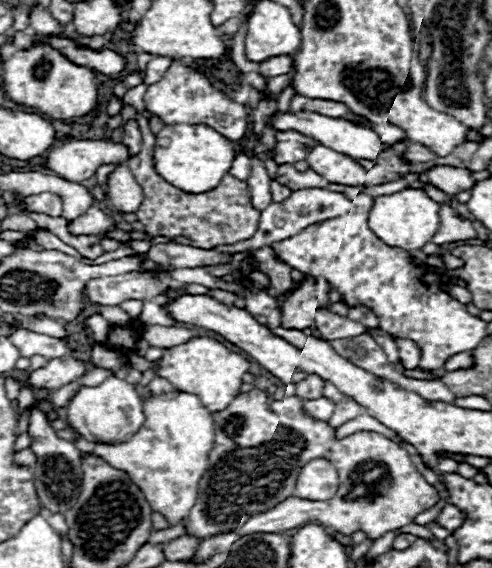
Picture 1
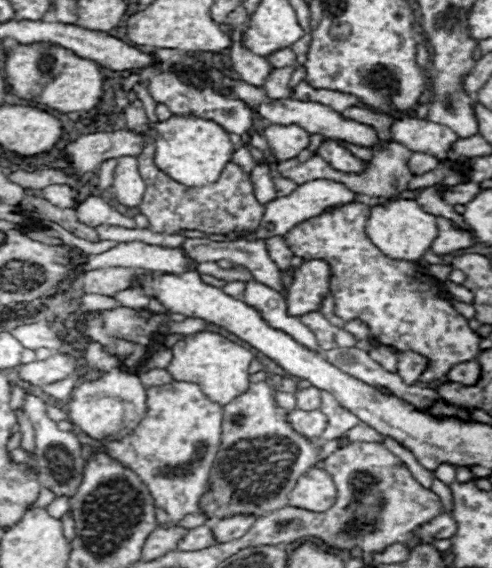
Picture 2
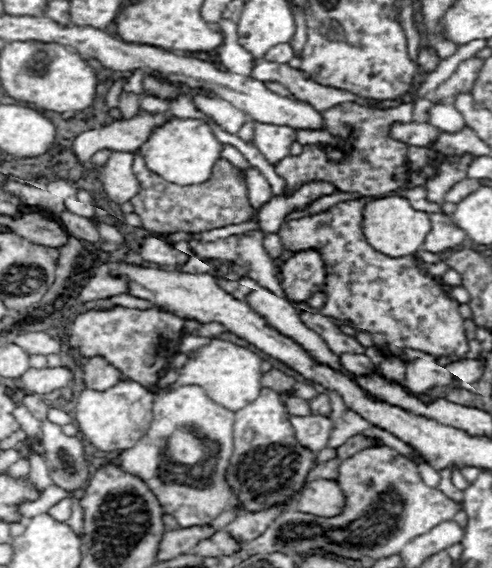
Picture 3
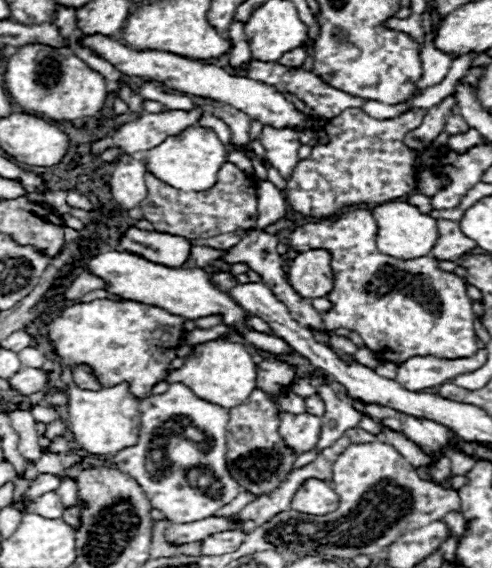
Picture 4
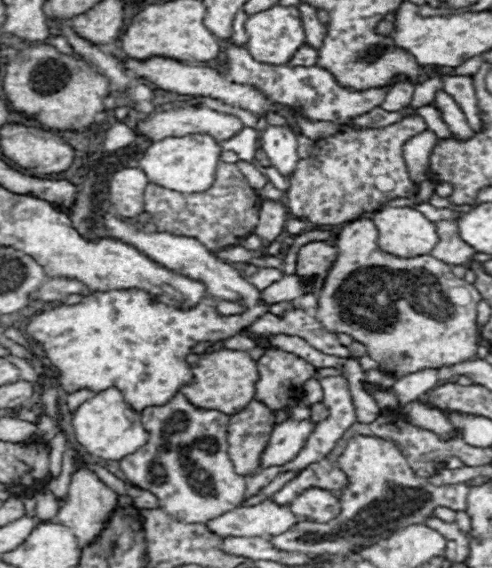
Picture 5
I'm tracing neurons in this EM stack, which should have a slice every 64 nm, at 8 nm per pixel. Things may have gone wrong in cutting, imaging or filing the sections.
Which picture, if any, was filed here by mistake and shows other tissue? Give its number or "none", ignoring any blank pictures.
none

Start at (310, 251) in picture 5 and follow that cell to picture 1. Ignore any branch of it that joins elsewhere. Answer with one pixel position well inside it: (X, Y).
(303, 309)

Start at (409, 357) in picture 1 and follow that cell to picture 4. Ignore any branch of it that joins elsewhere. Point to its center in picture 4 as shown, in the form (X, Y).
(416, 374)

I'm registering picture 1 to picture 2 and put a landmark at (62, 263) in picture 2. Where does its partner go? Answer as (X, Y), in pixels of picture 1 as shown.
(59, 272)

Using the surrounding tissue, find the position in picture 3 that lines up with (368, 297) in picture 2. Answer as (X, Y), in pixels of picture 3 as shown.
(360, 293)

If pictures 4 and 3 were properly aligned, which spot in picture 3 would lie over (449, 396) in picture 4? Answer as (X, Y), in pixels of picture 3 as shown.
(457, 400)

